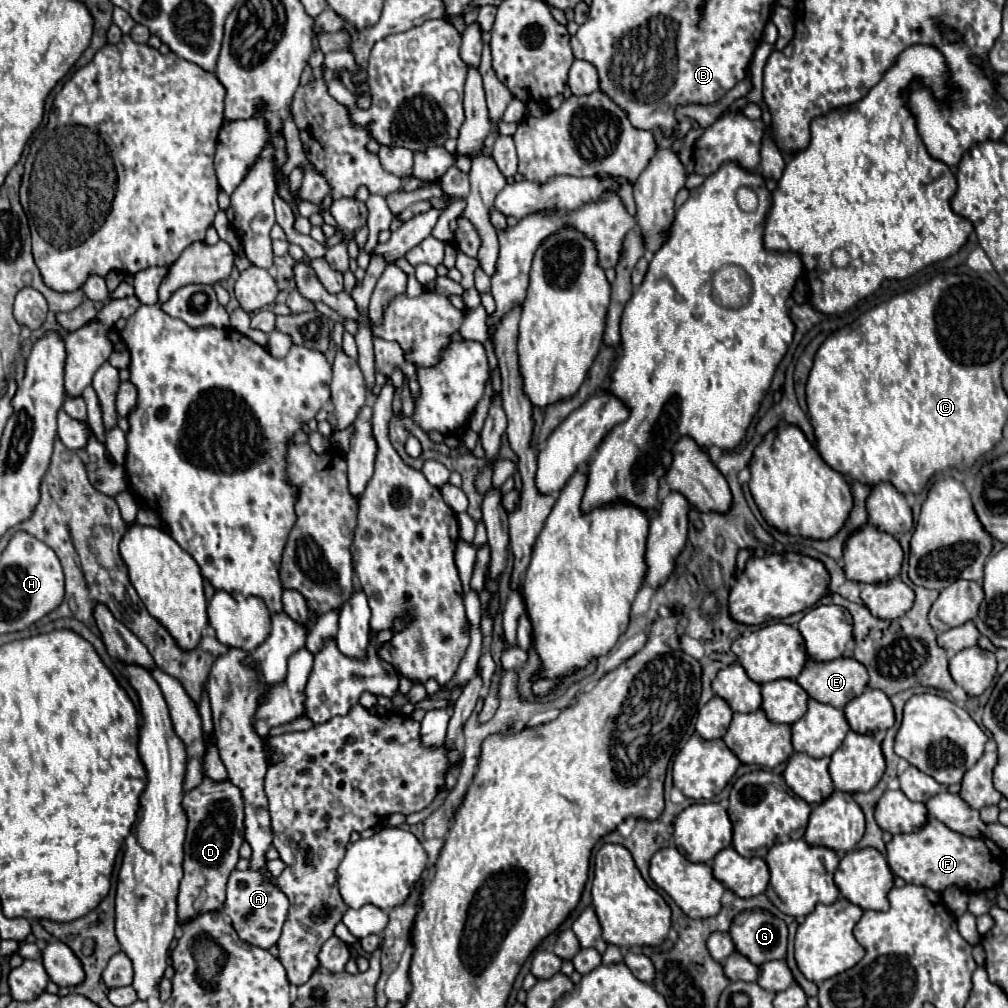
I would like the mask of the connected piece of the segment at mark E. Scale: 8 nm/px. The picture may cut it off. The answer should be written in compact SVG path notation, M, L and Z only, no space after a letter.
M838 657L826 663L808 659L796 681L812 699L842 709L868 687L868 671L854 657Z

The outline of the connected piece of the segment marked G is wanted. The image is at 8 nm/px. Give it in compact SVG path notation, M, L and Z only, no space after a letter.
M764 909L742 911L730 927L736 951L748 957L754 965L786 957L788 929L782 919Z

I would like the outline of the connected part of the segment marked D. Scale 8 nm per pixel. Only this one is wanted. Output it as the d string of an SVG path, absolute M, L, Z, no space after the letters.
M204 777L204 781L188 791L182 801L186 815L188 815L188 831L184 841L184 877L180 881L180 895L178 895L178 919L186 921L196 917L204 911L216 911L222 909L226 899L226 881L230 871L236 867L240 855L238 849L244 843L244 797L240 797L240 789L232 785L232 781L214 781L210 777Z

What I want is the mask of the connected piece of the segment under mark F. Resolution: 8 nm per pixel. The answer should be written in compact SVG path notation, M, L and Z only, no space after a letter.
M930 817L928 823L918 831L894 835L886 847L888 865L896 877L902 877L906 883L924 885L938 893L956 885L968 893L990 891L1002 877L998 871L1004 865L1002 849L994 841L986 837L968 837L956 833L934 817Z

